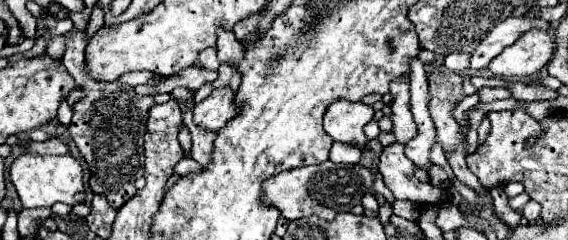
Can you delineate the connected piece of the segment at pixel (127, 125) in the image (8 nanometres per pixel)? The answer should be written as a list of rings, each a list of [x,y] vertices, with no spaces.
[[[72,29],[68,33],[62,65],[68,69],[68,73],[74,77],[86,97],[74,103],[74,117],[68,131],[90,167],[90,189],[94,193],[106,195],[110,205],[118,209],[136,195],[134,181],[144,173],[144,133],[148,123],[148,111],[156,101],[154,97],[138,95],[126,83],[114,81],[114,85],[104,85],[92,79],[88,73],[84,49],[84,33]]]

